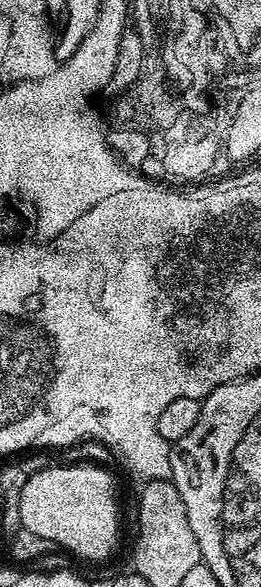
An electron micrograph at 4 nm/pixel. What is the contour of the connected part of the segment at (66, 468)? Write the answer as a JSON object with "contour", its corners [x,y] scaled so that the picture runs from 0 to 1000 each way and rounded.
{"contour":[[[195,790],[188,799],[123,807],[77,838],[73,860],[84,899],[123,905],[123,911],[157,911],[199,918],[226,937],[257,935],[299,949],[333,949],[345,956],[391,956],[452,928],[452,847],[437,842],[437,819],[391,799],[360,792],[222,792]]]}

